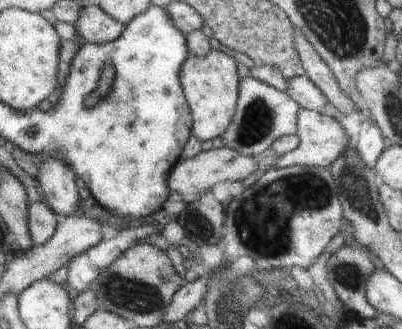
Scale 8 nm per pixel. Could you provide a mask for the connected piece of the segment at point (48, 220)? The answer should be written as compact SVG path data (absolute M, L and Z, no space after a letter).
M43 199L28 206L28 229L33 245L44 245L53 235L59 220Z

